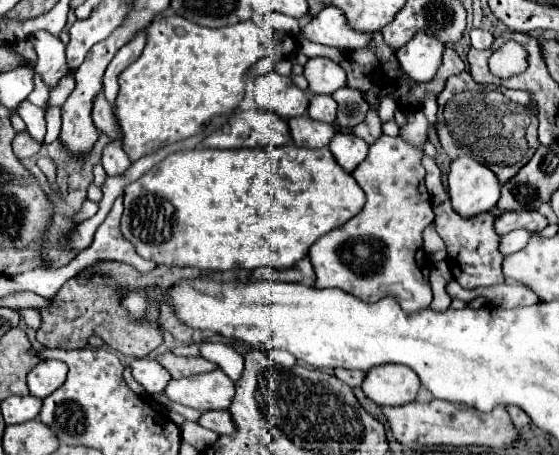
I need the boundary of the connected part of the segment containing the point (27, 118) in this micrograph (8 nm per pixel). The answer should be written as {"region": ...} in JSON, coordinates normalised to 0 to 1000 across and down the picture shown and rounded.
{"region":[[[41,222],[34,235],[34,253],[48,275],[48,288],[63,310],[77,310],[81,301],[81,240],[55,231],[52,222]]]}

